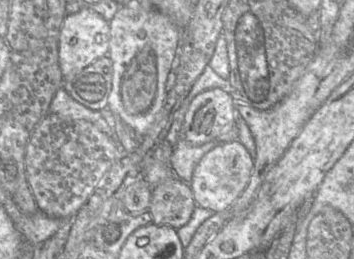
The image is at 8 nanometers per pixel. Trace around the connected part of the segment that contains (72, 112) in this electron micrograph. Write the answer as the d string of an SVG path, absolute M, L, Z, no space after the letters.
M61 86L55 94L49 109L50 114L58 114L76 120L86 120L94 124L103 133L110 136L122 150L115 131L103 116L103 111L94 111L75 101Z

